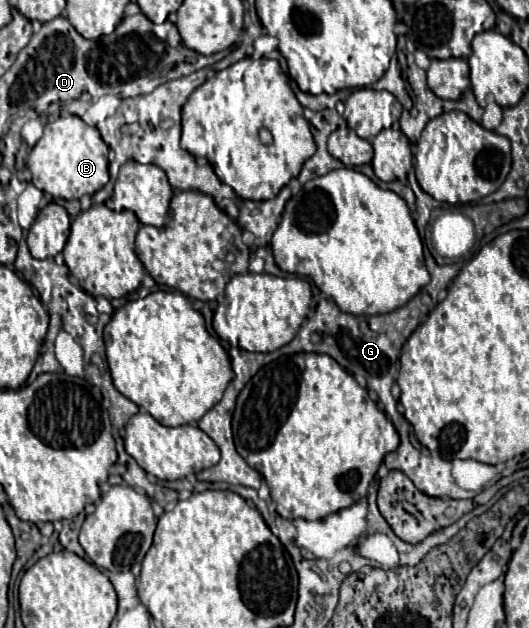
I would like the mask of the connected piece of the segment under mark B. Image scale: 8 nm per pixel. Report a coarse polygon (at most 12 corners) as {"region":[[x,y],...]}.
{"region":[[77,115],[45,125],[33,185],[81,199],[107,185],[109,147]]}

